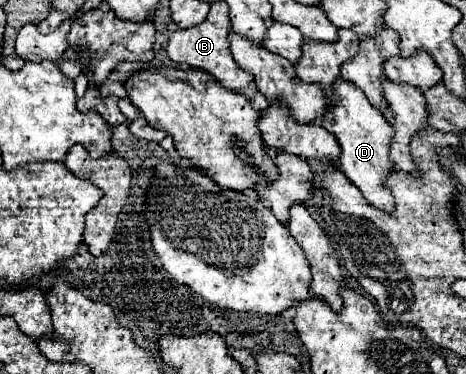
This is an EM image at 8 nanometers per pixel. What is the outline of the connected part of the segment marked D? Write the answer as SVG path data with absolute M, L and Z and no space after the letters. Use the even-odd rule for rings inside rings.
M337 80L333 94L331 94L331 110L321 118L321 126L329 130L337 142L343 148L343 154L339 158L343 174L353 182L367 202L379 210L393 212L395 200L393 194L389 194L385 182L387 176L395 172L393 160L389 160L389 140L393 140L393 128L385 120L385 116L367 100L367 96L351 82Z

